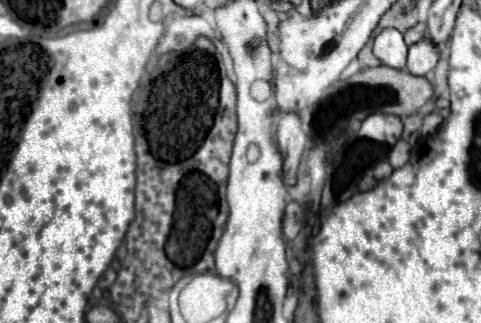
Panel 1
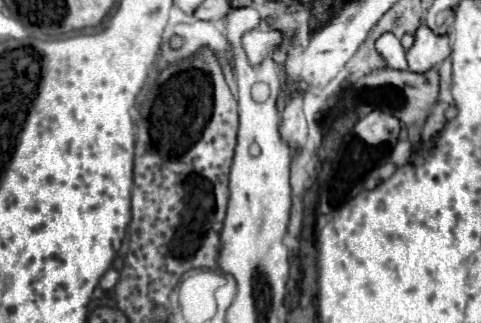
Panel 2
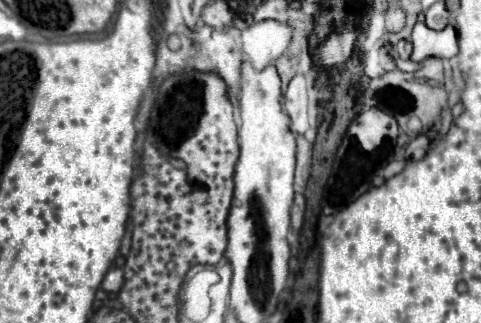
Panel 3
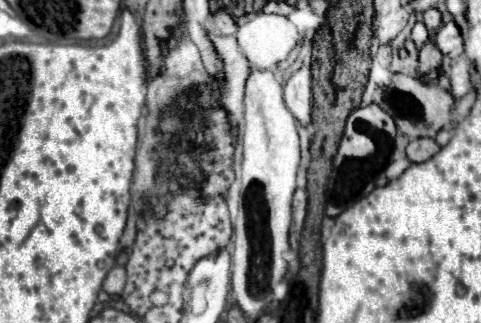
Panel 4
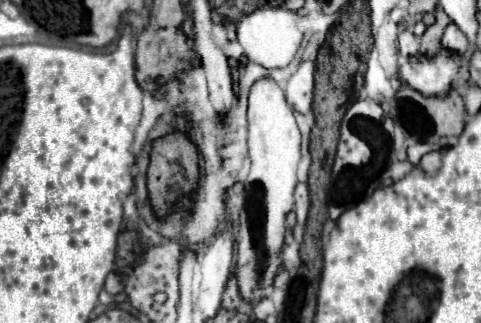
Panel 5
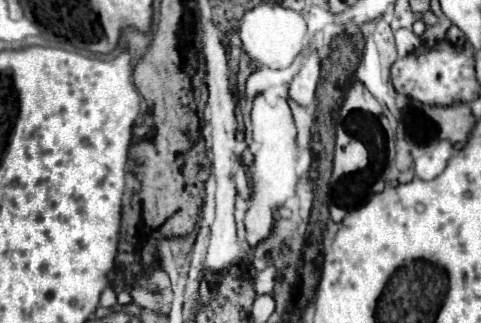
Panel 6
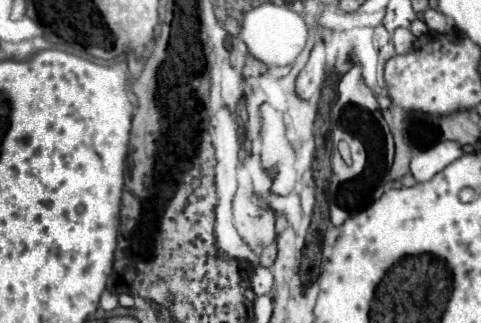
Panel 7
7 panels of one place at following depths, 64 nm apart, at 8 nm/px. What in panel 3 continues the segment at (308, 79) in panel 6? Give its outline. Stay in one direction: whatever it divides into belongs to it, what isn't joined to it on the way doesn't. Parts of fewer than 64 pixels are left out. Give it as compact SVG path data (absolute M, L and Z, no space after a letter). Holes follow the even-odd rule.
M294 76L284 94L284 110L292 120L292 132L304 134L308 130L308 114L306 114L308 94L306 94L306 78Z

